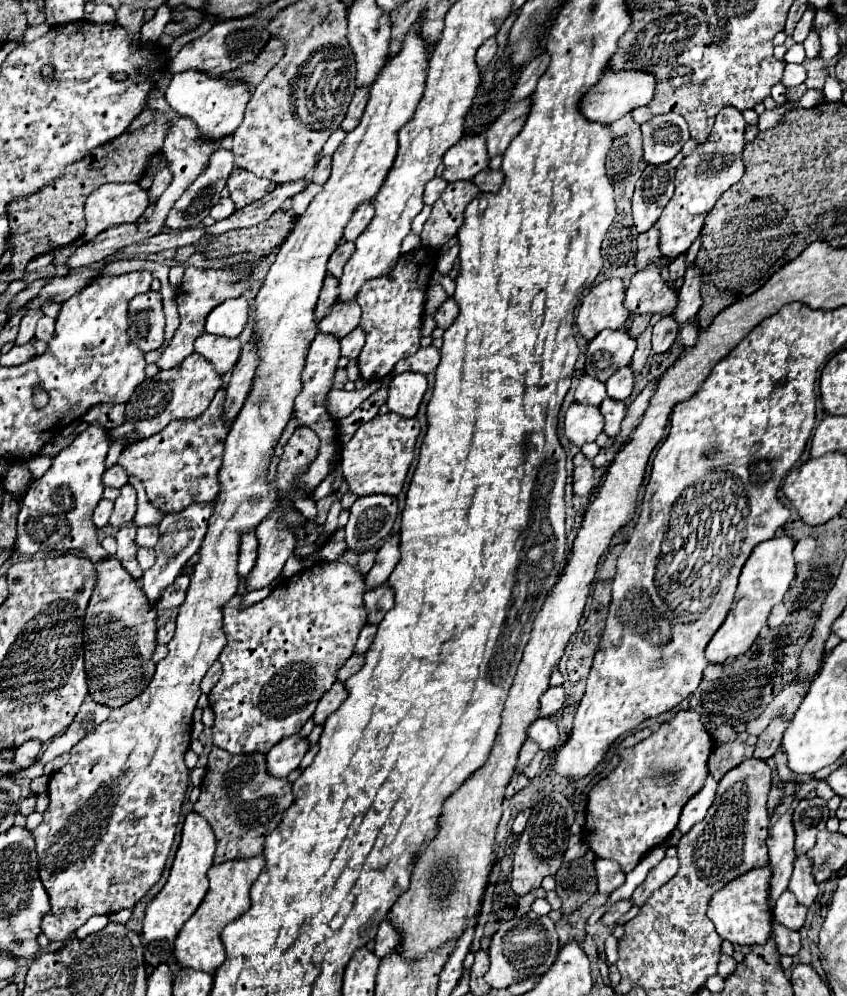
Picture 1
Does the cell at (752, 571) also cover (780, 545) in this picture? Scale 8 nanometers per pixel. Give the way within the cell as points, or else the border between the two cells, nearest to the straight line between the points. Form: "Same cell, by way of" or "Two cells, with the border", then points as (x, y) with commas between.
Same cell, by way of (768, 555)

